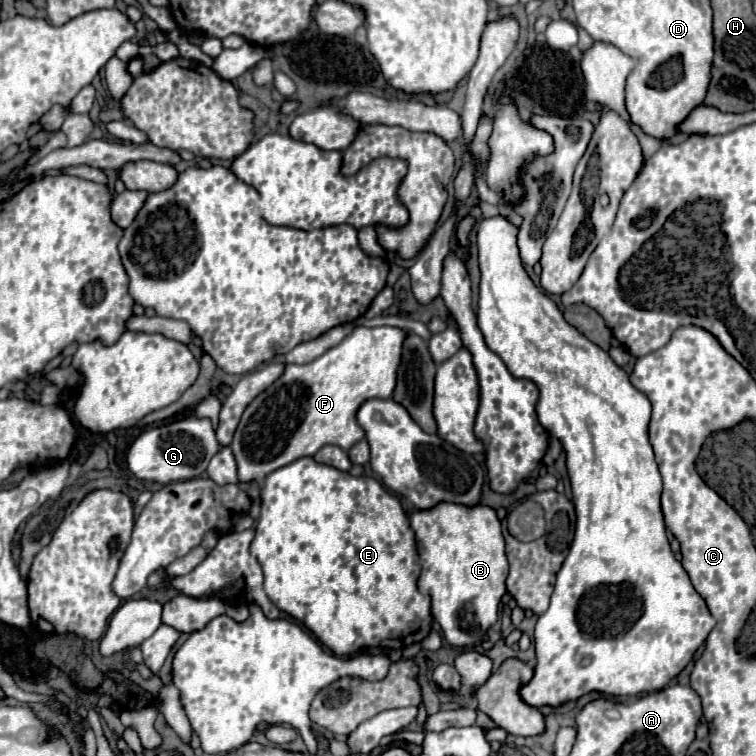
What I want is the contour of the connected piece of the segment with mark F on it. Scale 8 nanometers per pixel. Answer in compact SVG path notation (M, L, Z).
M357 327L351 335L345 337L337 347L325 351L319 359L307 365L287 365L283 375L261 395L257 395L245 409L241 423L231 441L231 451L237 461L239 481L241 483L261 483L271 471L289 465L297 457L311 457L325 445L337 445L341 449L353 447L361 441L365 431L359 427L355 413L365 399L371 397L391 397L395 387L395 373L401 361L401 345L405 331L397 327Z

